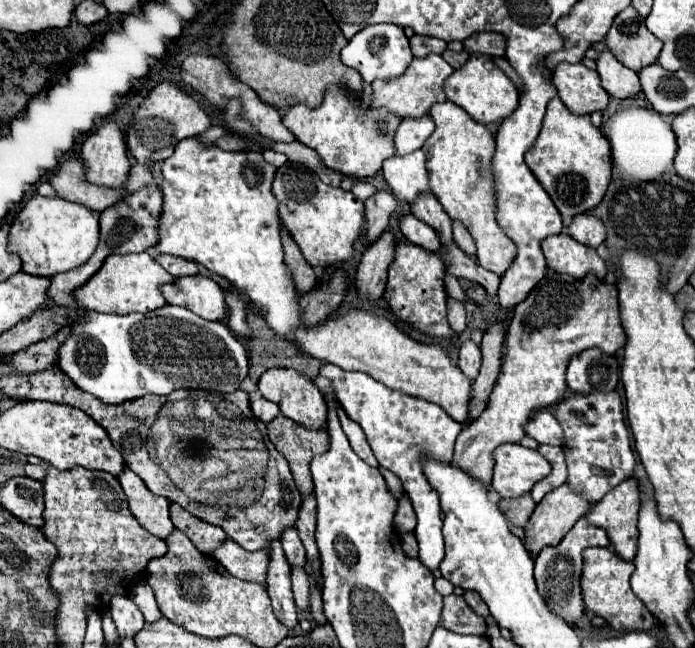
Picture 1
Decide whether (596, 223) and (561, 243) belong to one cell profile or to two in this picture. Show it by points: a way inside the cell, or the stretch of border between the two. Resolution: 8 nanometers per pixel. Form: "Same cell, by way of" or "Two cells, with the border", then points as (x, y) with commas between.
Two cells, with the border (566, 232), (572, 238), (574, 238), (574, 240), (580, 242), (580, 244), (600, 250)

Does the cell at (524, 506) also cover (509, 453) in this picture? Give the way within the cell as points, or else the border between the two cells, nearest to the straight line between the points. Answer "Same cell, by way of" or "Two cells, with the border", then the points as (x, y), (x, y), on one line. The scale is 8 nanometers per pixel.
Two cells, with the border (498, 499), (519, 498), (524, 494), (530, 493)

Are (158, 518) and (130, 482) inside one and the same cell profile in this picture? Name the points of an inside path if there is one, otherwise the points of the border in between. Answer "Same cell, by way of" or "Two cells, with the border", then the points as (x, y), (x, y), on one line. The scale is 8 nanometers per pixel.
Same cell, by way of (139, 489)

